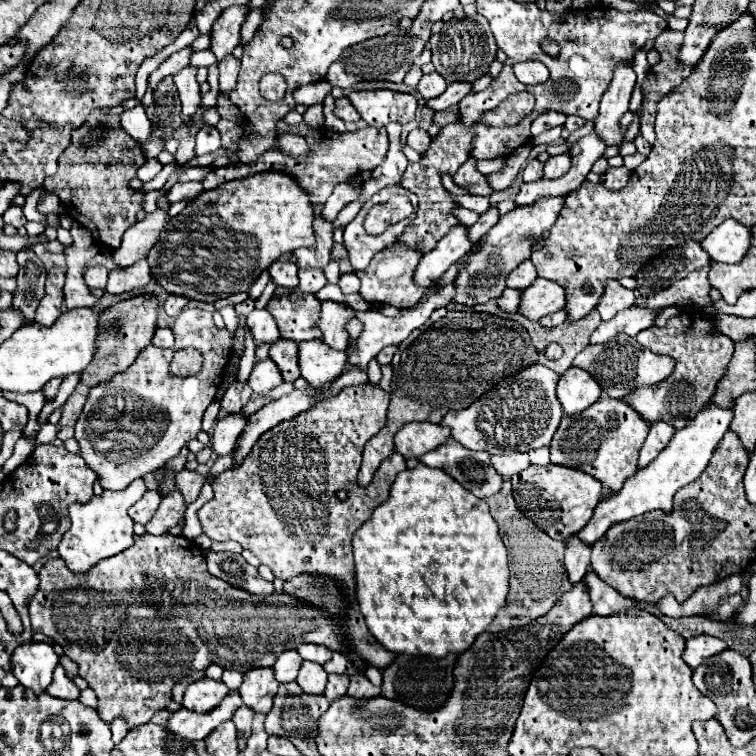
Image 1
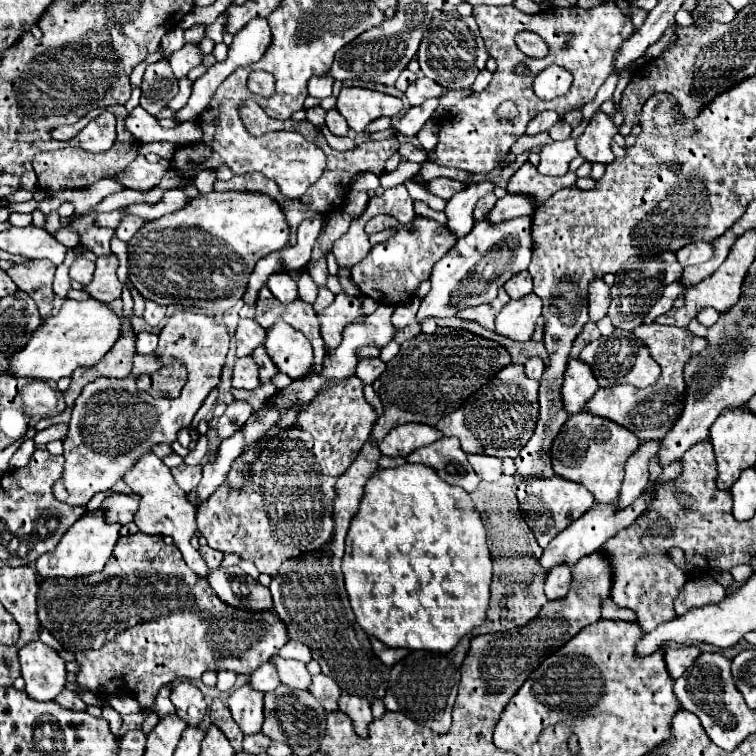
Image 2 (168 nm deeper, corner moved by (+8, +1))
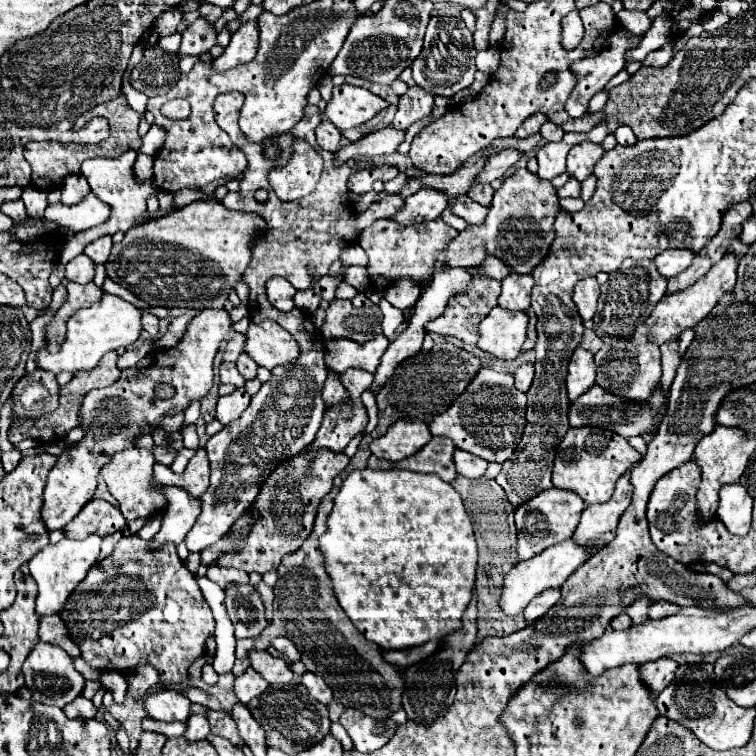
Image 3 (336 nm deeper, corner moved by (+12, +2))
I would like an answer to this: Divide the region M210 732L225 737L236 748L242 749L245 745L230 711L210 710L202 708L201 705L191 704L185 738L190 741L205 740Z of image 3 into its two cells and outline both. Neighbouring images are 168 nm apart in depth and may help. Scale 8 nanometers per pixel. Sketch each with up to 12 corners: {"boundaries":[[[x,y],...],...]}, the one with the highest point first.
{"boundaries":[[[191,704],[191,714],[207,713],[211,732],[236,748],[245,743],[230,711]],[[207,713],[190,714],[185,738],[205,740],[210,734]]]}

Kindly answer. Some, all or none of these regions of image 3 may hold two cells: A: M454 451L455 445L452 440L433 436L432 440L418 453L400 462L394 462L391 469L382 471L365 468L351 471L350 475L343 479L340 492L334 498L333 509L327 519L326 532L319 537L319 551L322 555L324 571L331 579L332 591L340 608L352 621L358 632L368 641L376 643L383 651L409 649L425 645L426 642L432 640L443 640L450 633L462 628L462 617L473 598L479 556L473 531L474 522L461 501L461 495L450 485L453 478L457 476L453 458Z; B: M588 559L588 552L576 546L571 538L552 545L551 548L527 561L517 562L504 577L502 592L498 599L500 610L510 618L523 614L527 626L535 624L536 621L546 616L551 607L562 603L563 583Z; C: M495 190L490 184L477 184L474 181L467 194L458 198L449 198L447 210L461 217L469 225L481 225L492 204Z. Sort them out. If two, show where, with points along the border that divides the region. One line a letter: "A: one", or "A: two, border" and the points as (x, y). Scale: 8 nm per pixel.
A: two, border (391, 469), (397, 468), (432, 473), (449, 483)
B: two, border (560, 589), (548, 588), (543, 590), (523, 609), (523, 613)
C: two, border (466, 195), (477, 202), (488, 207)

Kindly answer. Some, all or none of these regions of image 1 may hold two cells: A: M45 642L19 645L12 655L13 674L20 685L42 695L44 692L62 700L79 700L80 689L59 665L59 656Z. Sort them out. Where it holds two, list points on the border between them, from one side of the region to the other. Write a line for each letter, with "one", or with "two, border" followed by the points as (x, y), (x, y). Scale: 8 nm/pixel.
A: two, border (59, 665), (54, 670), (53, 680), (45, 691)

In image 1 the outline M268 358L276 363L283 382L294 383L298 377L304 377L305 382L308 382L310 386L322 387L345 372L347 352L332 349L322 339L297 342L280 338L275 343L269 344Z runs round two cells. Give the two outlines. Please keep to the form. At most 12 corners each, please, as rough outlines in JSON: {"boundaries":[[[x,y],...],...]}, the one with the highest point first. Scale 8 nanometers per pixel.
{"boundaries":[[[297,341],[269,344],[268,358],[276,363],[283,382],[300,376]],[[323,340],[297,342],[297,366],[310,386],[345,372],[346,351]]]}

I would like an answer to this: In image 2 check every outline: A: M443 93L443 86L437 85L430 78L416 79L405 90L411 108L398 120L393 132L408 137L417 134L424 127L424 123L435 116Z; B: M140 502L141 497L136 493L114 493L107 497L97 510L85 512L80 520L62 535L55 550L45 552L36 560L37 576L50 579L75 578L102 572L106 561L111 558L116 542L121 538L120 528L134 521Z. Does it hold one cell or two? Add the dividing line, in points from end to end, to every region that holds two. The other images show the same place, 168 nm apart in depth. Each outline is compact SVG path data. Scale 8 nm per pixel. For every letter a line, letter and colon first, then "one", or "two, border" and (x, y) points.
A: two, border (440, 97), (429, 97), (421, 104), (411, 106)
B: two, border (102, 506), (104, 517), (108, 521), (117, 521), (121, 525)

